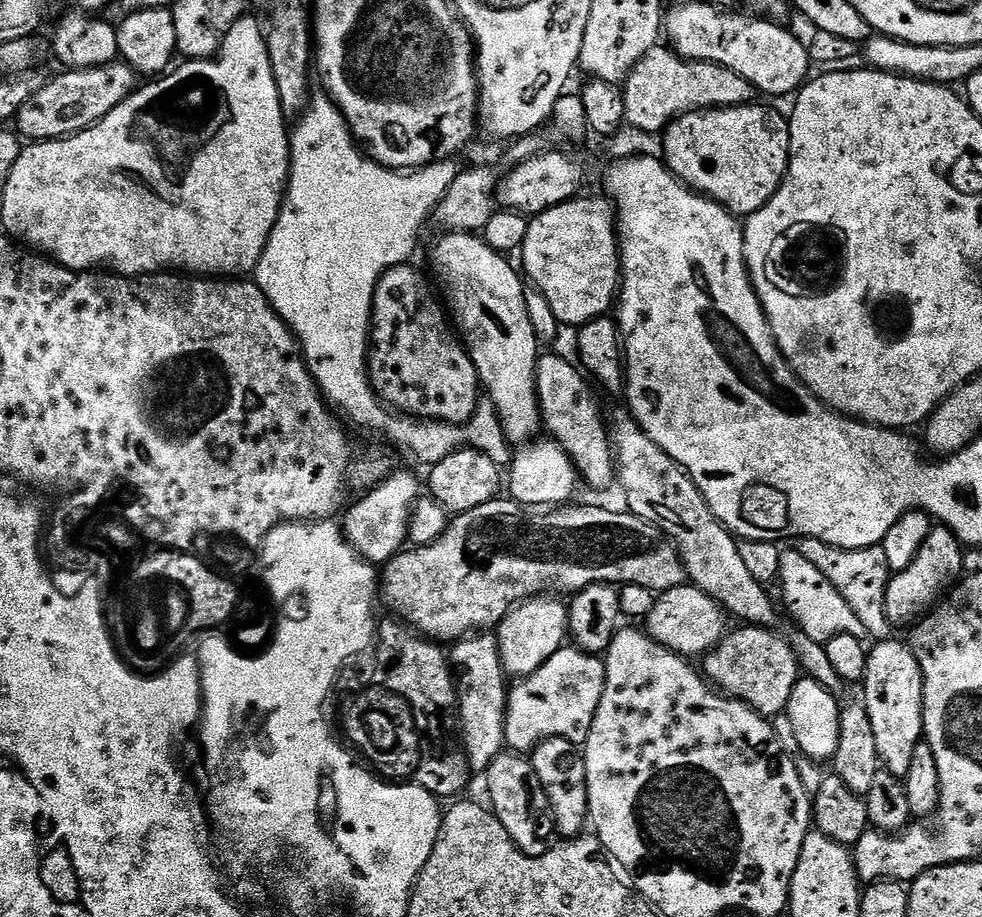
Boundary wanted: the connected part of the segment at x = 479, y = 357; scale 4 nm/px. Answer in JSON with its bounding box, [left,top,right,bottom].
[431,232,542,445]

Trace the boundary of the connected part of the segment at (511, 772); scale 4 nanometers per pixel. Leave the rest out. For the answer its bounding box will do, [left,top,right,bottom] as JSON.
[486,754,546,856]

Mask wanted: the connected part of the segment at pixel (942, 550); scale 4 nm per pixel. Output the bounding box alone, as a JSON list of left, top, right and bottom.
[885,524,964,627]

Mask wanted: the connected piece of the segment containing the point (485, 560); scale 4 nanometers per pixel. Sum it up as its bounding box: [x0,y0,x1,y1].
[378,498,686,642]

